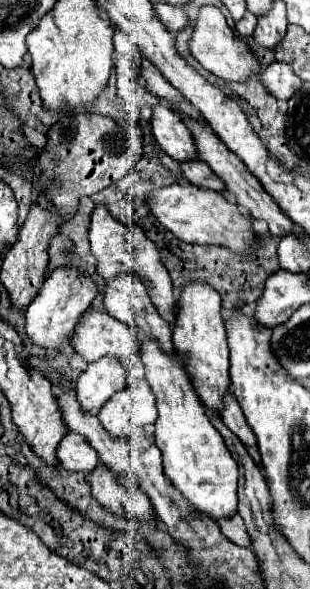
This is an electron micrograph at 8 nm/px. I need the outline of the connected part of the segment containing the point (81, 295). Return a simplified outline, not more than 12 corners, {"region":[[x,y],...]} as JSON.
{"region":[[75,267],[45,277],[25,333],[65,353],[97,289]]}

